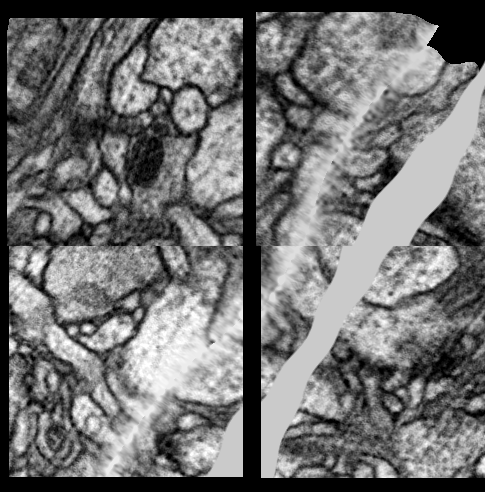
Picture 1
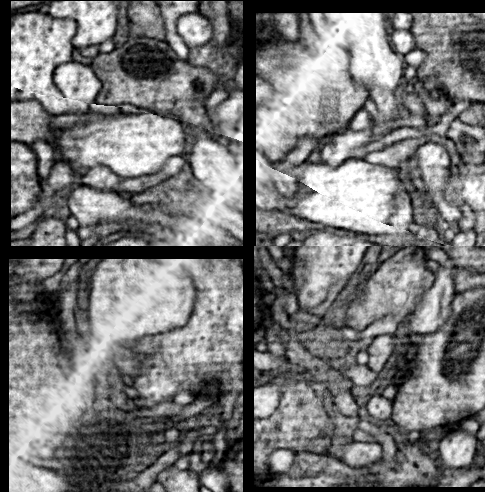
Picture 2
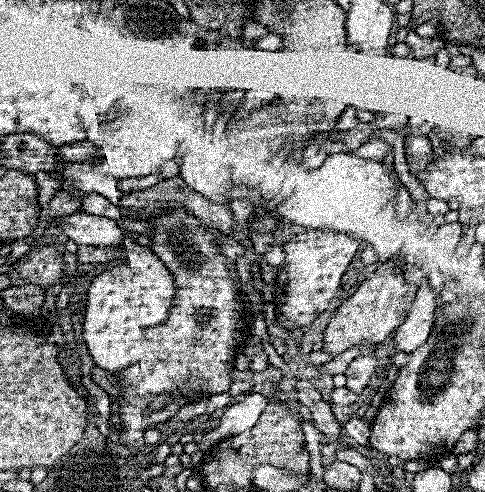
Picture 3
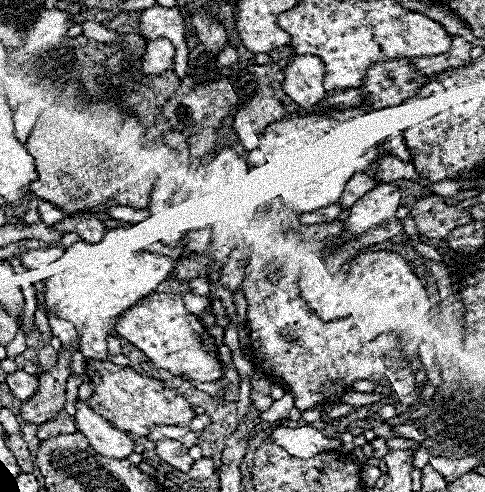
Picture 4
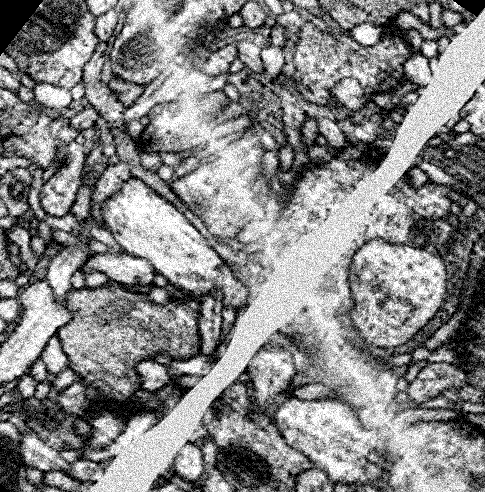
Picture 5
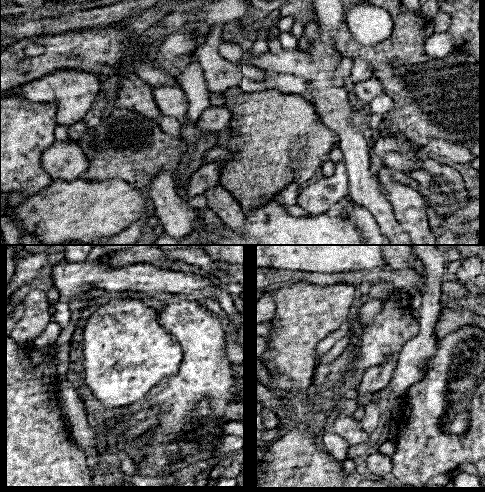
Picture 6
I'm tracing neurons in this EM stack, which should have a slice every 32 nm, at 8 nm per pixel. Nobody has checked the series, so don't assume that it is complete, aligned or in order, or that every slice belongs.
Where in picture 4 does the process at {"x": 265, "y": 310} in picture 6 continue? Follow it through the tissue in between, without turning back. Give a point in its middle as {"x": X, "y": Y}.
{"x": 194, "y": 305}

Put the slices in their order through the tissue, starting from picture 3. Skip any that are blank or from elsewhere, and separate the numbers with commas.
3, 4, 2, 5, 1, 6

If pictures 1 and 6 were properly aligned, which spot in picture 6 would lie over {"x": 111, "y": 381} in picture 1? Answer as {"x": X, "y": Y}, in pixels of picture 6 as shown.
{"x": 366, "y": 215}

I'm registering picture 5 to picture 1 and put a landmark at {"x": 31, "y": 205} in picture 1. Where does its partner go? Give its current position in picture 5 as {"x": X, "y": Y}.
{"x": 74, "y": 452}

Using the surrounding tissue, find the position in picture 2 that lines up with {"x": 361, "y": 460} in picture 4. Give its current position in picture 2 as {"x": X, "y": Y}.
{"x": 215, "y": 465}

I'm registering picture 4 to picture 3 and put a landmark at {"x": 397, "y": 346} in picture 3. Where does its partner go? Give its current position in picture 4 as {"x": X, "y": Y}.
{"x": 130, "y": 448}

